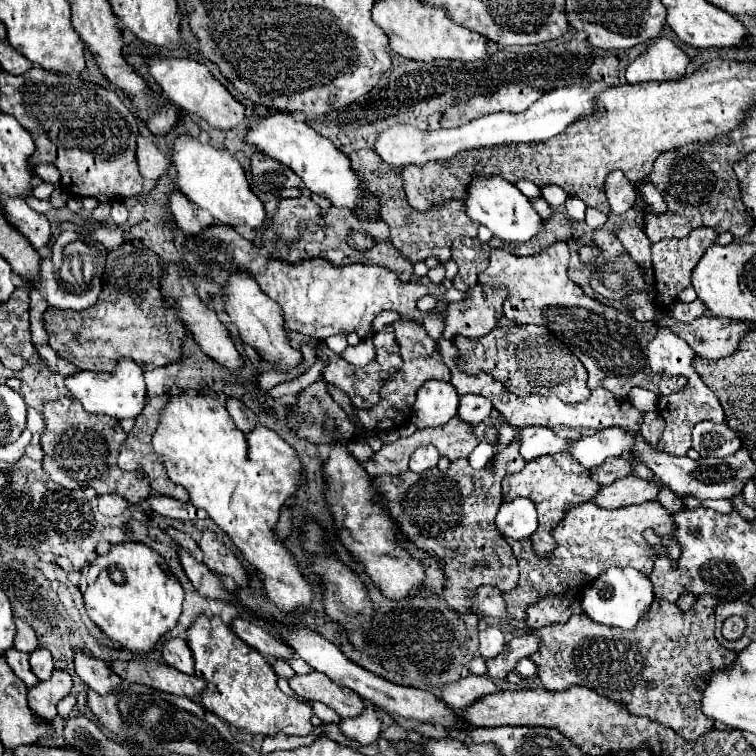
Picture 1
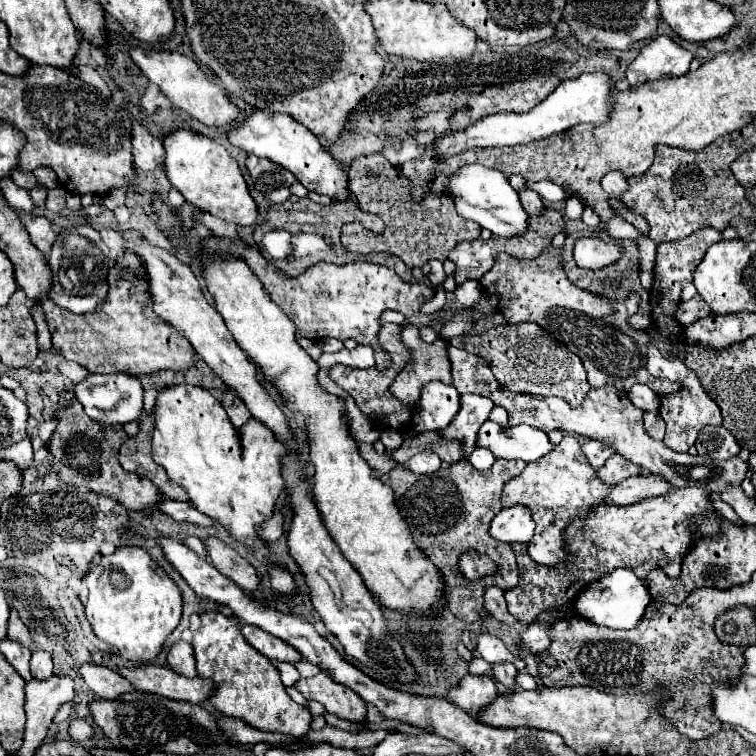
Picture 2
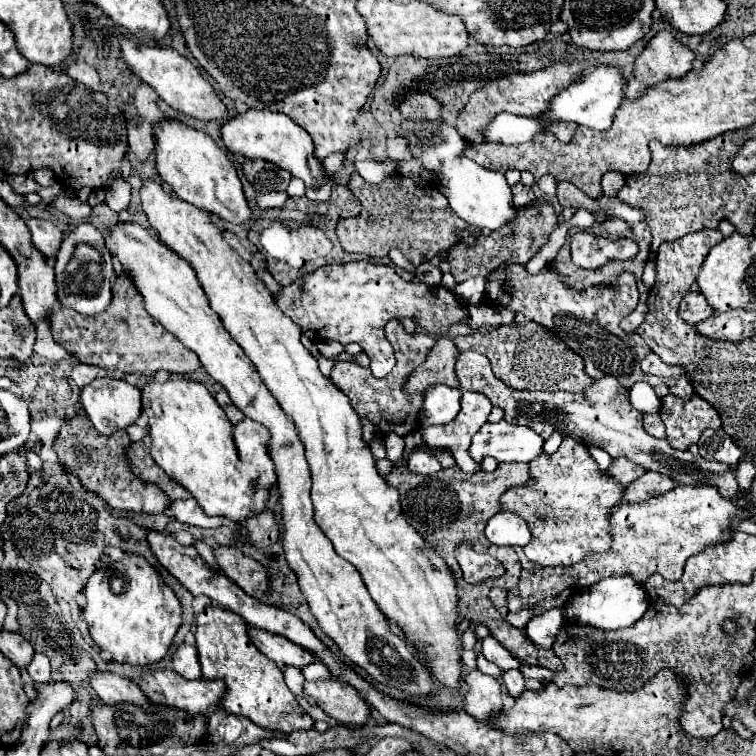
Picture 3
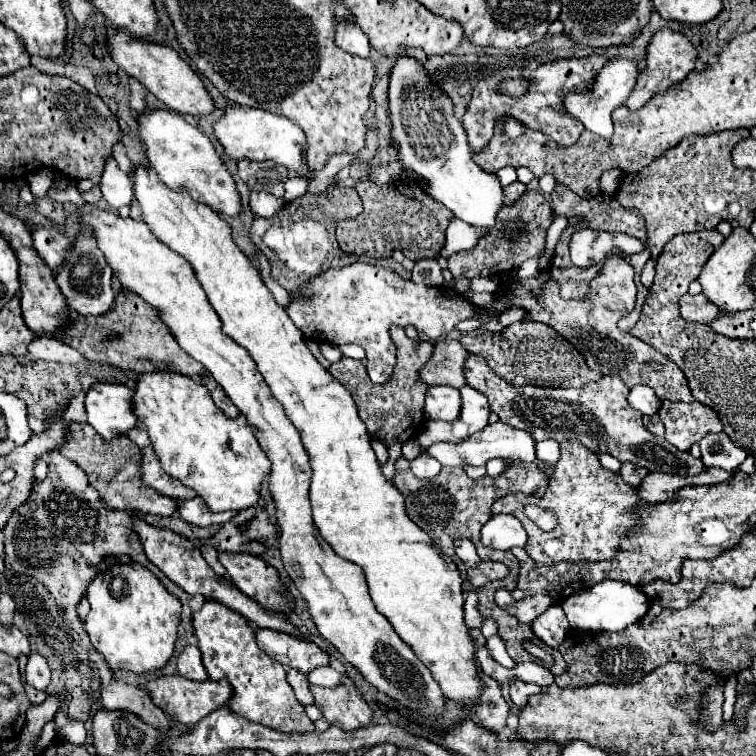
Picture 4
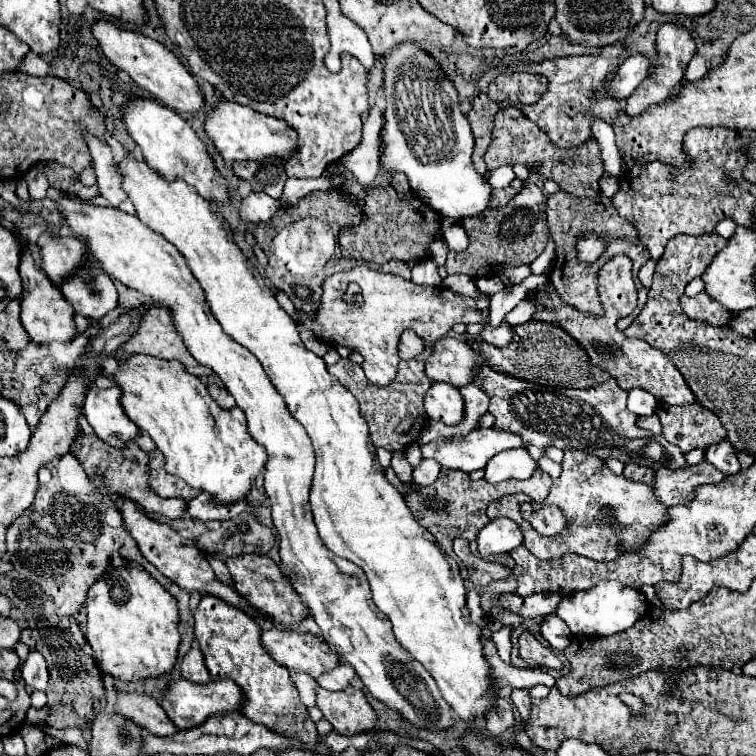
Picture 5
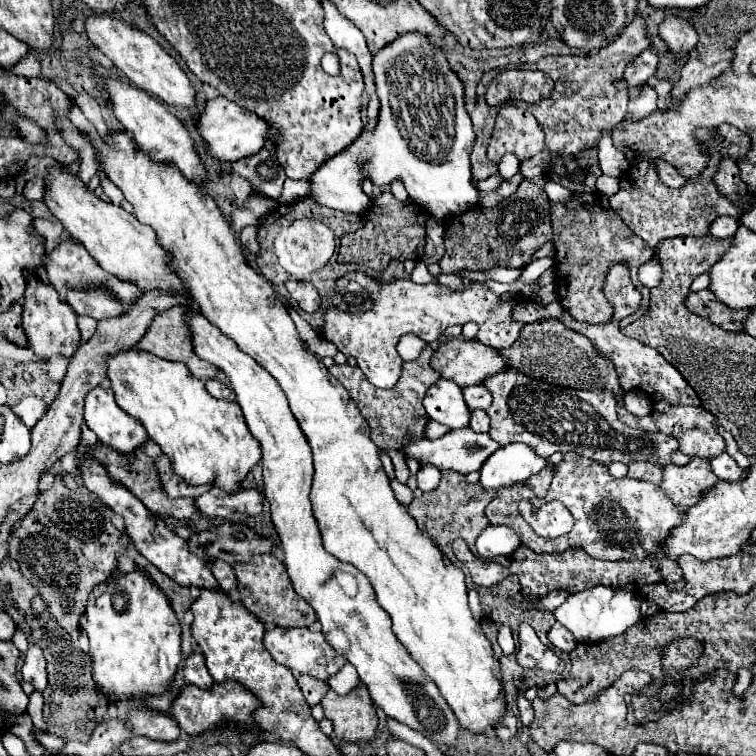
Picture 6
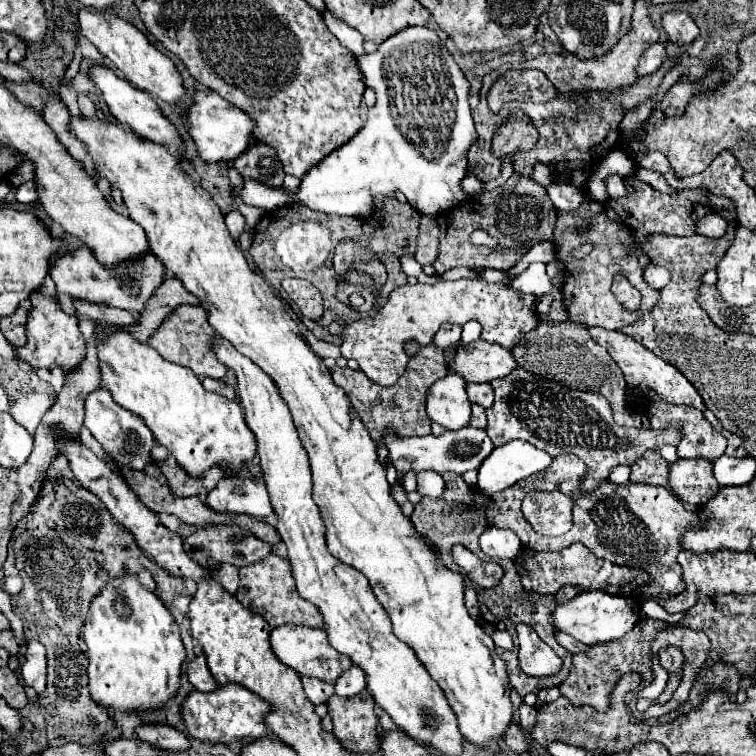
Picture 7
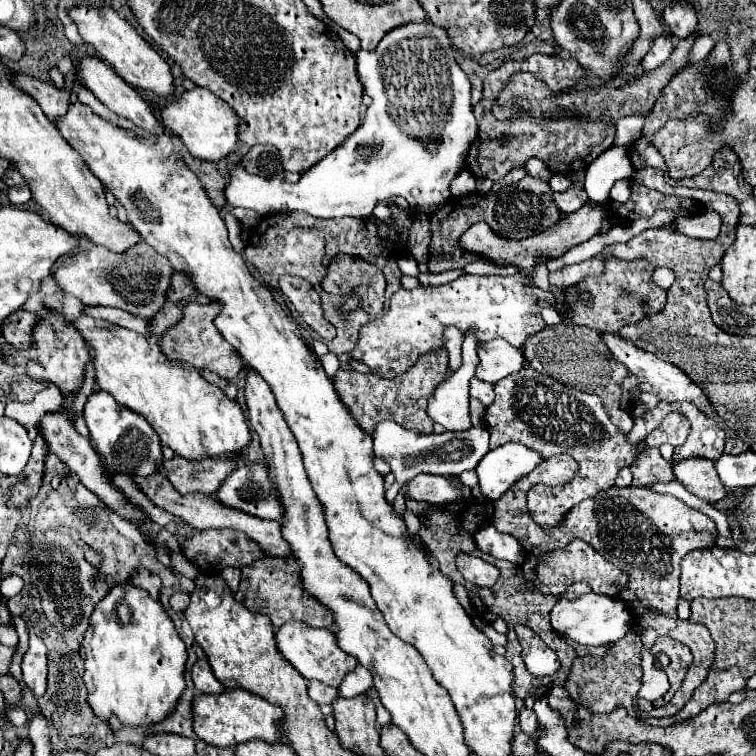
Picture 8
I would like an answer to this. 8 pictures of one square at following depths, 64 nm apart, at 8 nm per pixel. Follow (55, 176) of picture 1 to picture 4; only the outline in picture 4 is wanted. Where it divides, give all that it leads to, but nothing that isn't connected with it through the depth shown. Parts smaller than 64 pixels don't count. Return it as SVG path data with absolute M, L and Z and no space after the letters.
M40 168L32 174L28 174L26 180L30 184L30 192L34 194L34 198L44 198L48 188L52 186L52 170L50 168Z

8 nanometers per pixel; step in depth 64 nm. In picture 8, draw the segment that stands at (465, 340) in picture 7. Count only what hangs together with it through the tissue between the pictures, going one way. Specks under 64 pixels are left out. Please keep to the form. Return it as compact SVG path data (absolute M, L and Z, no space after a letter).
M468 334L464 336L462 346L462 366L454 374L450 374L428 400L428 416L434 422L442 424L446 430L460 432L472 428L468 384L476 374L476 364L476 340L472 340L472 334Z

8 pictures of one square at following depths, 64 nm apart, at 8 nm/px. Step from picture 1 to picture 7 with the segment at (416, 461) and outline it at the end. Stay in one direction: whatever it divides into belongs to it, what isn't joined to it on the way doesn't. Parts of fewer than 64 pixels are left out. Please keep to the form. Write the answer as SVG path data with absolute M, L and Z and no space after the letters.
M418 472L416 474L416 482L418 482L416 492L420 496L440 498L444 494L444 490L446 490L446 484L444 484L442 476L436 474L436 472Z

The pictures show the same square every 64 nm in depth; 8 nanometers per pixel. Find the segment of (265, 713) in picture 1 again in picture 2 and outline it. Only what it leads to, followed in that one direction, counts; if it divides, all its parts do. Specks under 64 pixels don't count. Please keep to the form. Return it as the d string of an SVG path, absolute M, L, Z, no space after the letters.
M202 612L200 628L194 634L192 646L196 654L198 676L216 680L216 692L210 702L218 712L224 712L226 716L240 716L264 732L268 730L304 736L304 732L310 730L310 710L296 704L288 696L278 668L246 642L236 618L224 616L222 612Z

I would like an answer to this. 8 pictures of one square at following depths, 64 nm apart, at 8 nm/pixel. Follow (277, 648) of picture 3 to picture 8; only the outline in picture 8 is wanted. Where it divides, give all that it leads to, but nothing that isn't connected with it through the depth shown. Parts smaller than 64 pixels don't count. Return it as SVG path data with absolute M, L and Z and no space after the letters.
M288 622L276 630L276 642L278 642L278 650L284 654L284 658L288 662L292 662L292 666L298 668L298 672L306 680L320 680L328 686L338 688L342 684L344 676L358 666L356 658L352 658L350 654L340 650L332 630L312 628L304 622Z

